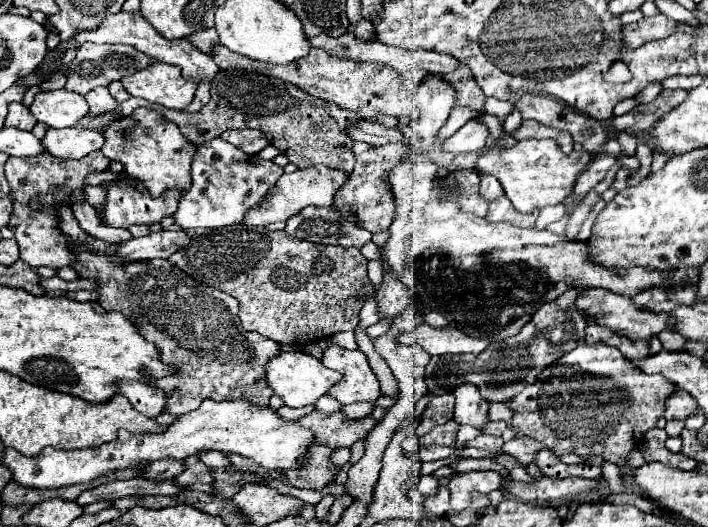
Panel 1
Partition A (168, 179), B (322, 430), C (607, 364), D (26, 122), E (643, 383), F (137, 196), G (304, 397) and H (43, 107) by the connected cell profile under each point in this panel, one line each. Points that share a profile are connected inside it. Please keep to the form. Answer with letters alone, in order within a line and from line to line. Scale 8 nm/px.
A
B
C E
D
F
G
H

